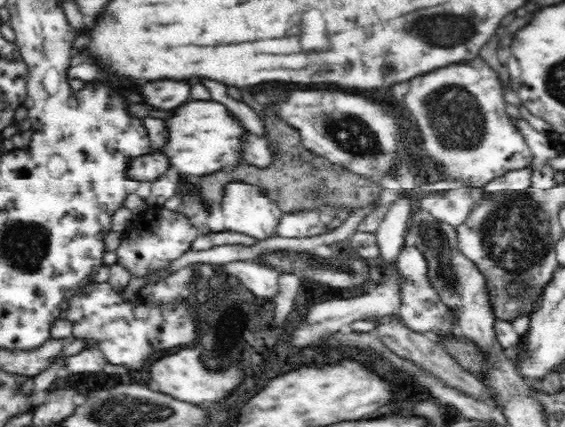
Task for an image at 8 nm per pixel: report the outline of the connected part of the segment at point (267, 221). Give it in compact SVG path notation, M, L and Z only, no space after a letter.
M232 181L224 185L221 212L223 214L221 226L224 230L242 232L264 240L276 234L279 220L283 217L283 211L264 193L264 189L260 188L259 184L249 185L242 181Z

